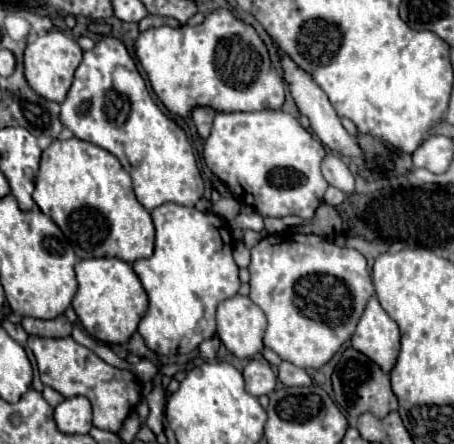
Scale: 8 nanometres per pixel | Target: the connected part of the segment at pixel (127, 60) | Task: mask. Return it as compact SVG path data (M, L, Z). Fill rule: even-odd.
M102 36L92 50L84 52L72 88L60 104L60 122L76 138L112 152L122 162L146 210L166 202L194 206L202 198L204 180L184 130L152 100L134 58L118 38Z

